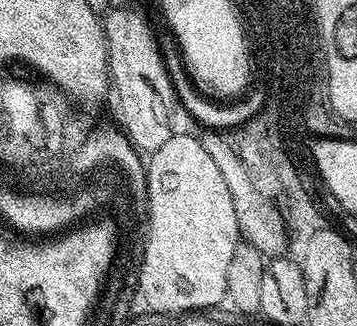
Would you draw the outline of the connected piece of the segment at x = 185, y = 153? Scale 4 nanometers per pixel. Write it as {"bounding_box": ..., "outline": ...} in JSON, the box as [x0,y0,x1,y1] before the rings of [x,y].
{"bounding_box":[143,132,242,309],"outline":[[[173,132],[172,137],[162,147],[159,147],[158,150],[154,150],[146,161],[148,180],[148,238],[145,244],[148,246],[148,256],[147,264],[144,265],[143,287],[148,301],[151,301],[152,306],[156,306],[156,309],[182,309],[185,306],[192,305],[205,306],[205,304],[211,301],[216,301],[224,287],[224,273],[228,267],[228,259],[234,254],[236,245],[241,244],[242,241],[238,218],[234,211],[234,203],[232,202],[230,191],[226,187],[226,182],[222,179],[222,172],[218,169],[217,164],[210,159],[209,152],[201,146],[198,139],[192,137],[191,132],[182,132]]]}

